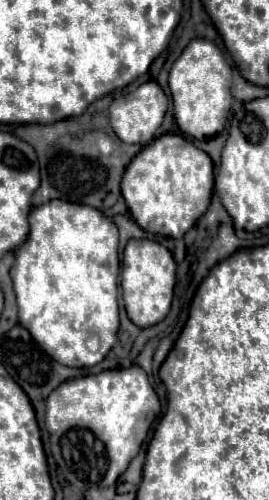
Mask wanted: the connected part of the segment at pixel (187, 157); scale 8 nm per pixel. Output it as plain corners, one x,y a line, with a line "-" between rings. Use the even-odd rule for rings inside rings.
164,133
146,145
126,167
122,195
132,219
146,231
180,239
204,215
214,189
214,171
208,153
182,135

